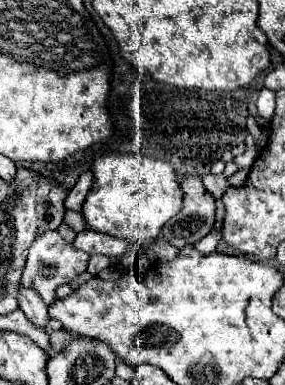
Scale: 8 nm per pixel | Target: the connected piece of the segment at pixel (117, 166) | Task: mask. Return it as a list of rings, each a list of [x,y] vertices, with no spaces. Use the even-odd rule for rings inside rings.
[[[108,154],[92,164],[94,186],[84,200],[82,216],[92,230],[144,242],[156,238],[162,226],[182,210],[182,190],[176,182],[176,172],[166,160],[154,160],[138,154]]]

